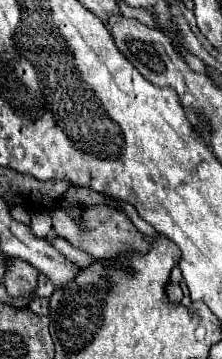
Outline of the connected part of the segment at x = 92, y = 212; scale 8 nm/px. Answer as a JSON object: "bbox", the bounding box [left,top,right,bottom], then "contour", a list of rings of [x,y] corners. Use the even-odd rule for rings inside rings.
{"bbox":[52,204,148,258],"contour":[[[102,204],[88,206],[82,212],[80,220],[70,216],[68,210],[56,208],[56,210],[52,210],[52,226],[54,226],[54,230],[56,230],[56,234],[60,238],[70,242],[74,248],[90,254],[92,258],[110,258],[110,256],[116,256],[116,254],[132,248],[132,246],[138,252],[146,252],[148,250],[148,242],[134,228],[134,224],[124,216],[124,212],[108,208],[108,206],[102,206]]]}

